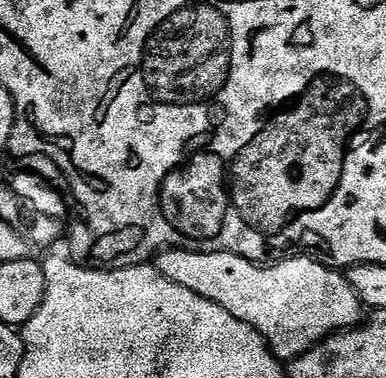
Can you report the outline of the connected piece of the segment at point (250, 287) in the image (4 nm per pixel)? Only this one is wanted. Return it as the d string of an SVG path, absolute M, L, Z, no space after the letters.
M165 248L159 253L158 267L163 276L170 278L170 282L186 286L186 290L194 290L194 294L234 314L238 322L246 322L246 326L258 330L258 334L267 342L268 349L281 362L298 359L318 341L325 340L336 332L343 332L345 328L355 328L362 320L360 295L350 286L347 275L306 256L297 255L295 258L263 264L229 252L191 252L185 248Z

